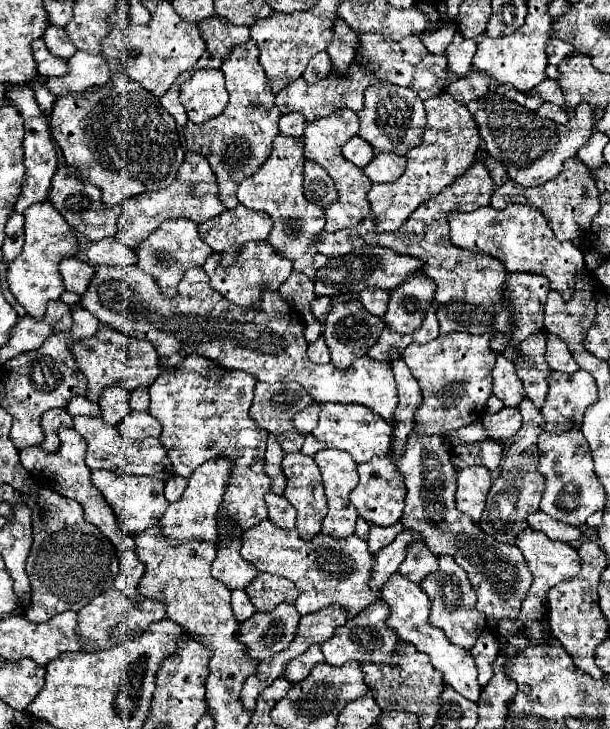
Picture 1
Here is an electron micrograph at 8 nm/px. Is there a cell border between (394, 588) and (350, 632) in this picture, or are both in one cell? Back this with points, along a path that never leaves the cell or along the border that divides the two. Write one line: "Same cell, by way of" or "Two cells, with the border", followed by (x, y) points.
Two cells, with the border (380, 598), (387, 605), (389, 605), (389, 616), (387, 624), (390, 628), (392, 628), (393, 633), (395, 633), (395, 635), (397, 635), (398, 638)

